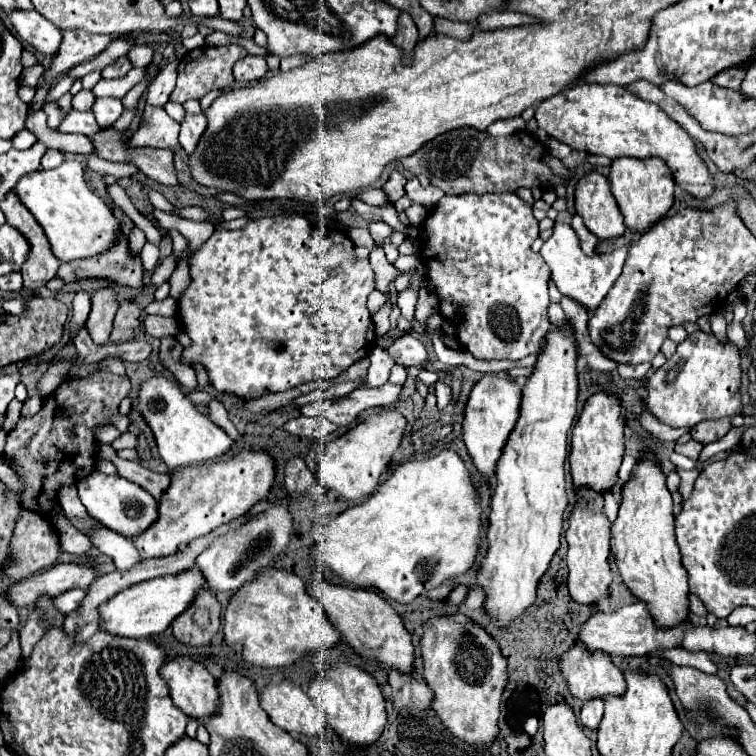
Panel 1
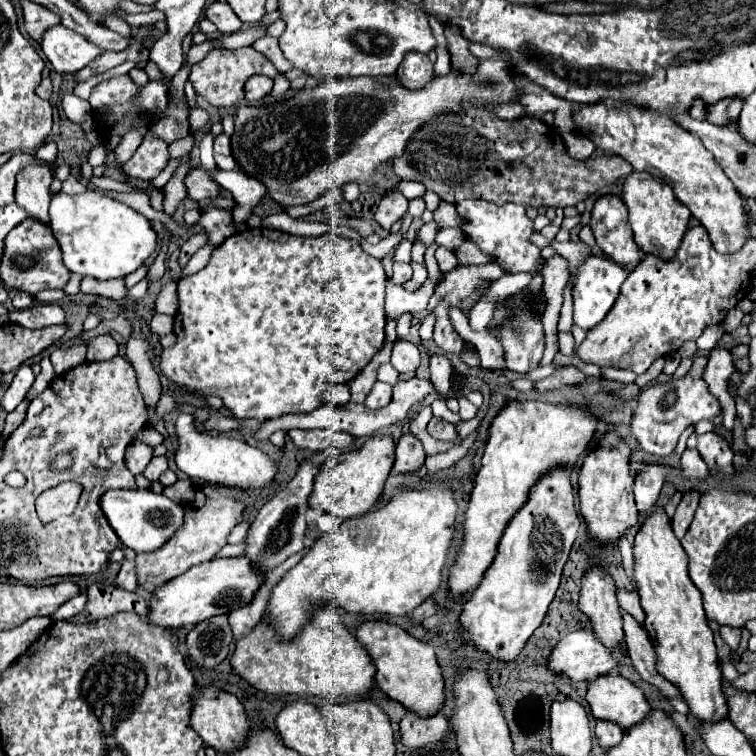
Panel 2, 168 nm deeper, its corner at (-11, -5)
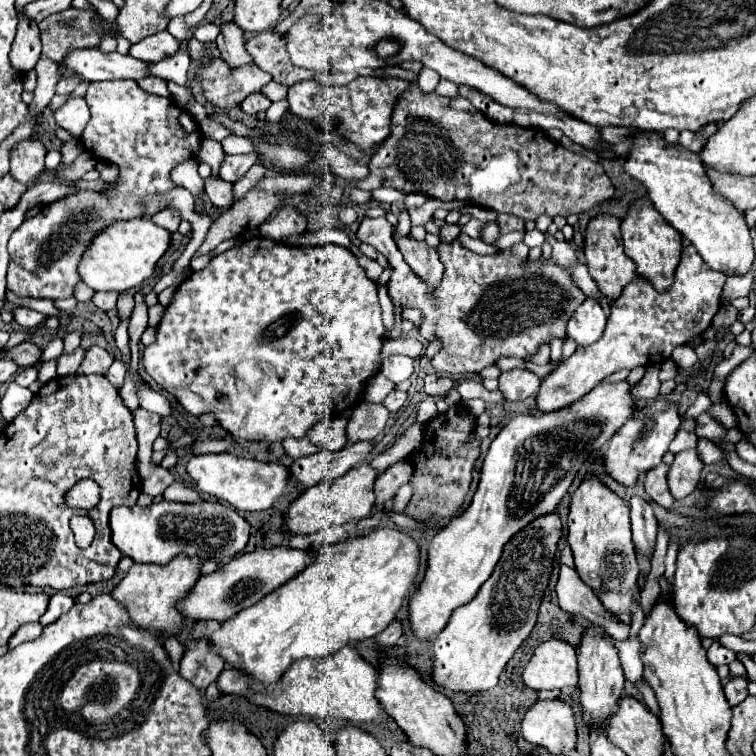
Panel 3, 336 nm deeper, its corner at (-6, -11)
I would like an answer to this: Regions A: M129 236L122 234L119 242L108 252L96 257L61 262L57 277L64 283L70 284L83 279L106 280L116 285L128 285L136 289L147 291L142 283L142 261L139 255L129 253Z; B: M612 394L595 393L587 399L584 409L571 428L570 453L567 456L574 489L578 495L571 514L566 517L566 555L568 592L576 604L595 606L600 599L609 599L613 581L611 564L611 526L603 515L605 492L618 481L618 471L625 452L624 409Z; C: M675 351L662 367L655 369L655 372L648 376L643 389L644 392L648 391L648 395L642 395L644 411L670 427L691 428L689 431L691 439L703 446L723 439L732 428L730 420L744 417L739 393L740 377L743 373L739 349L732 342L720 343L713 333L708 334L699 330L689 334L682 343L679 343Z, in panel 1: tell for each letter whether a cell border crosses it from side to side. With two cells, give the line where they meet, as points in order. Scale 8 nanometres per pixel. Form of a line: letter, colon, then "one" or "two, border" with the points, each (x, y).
A: one
B: two, border (579, 493), (582, 488), (587, 488), (590, 491), (598, 492), (602, 496)
C: two, border (730, 419), (724, 417), (705, 419), (690, 427)

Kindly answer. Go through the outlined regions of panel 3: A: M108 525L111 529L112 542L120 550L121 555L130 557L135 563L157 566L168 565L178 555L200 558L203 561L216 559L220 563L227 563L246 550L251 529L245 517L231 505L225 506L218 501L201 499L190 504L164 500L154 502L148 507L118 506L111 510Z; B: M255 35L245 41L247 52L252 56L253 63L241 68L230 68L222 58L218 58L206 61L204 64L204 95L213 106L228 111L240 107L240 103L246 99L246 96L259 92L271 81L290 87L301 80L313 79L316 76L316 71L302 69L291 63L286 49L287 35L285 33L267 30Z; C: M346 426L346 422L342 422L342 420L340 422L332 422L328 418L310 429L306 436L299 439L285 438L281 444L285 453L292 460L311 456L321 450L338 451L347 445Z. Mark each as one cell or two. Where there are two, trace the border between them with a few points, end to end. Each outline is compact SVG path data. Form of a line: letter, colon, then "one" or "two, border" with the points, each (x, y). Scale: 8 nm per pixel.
A: one
B: two, border (252, 63), (256, 63), (264, 71), (268, 72), (273, 80)
C: one

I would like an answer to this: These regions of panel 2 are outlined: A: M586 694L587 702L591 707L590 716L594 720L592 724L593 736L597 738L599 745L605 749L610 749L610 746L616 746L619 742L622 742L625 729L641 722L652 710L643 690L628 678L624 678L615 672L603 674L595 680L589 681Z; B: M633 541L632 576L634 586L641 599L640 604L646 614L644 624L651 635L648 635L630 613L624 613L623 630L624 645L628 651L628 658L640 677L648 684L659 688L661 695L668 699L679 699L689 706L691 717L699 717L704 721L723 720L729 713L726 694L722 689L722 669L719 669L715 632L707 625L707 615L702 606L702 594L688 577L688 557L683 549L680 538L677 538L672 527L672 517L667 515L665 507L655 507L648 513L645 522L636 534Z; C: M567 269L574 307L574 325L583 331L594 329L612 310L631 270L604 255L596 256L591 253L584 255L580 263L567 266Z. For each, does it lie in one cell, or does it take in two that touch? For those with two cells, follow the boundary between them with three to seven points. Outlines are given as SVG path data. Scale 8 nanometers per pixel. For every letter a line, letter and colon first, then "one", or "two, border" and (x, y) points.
A: two, border (594, 720), (596, 718), (611, 719), (624, 730)
B: two, border (652, 641), (654, 652), (658, 657), (656, 661), (657, 670), (678, 688), (684, 700)
C: one

